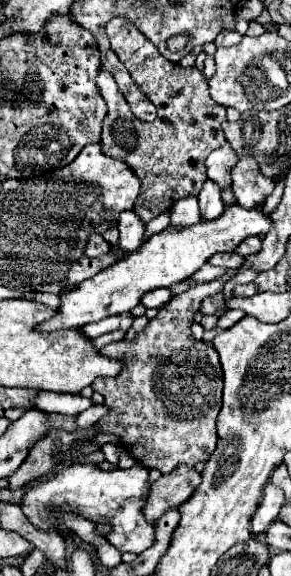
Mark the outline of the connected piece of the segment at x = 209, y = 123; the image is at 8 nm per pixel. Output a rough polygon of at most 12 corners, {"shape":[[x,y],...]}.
{"shape":[[126,19],[106,33],[158,109],[134,119],[108,71],[102,151],[126,161],[148,223],[198,195],[226,143],[204,73]]}

